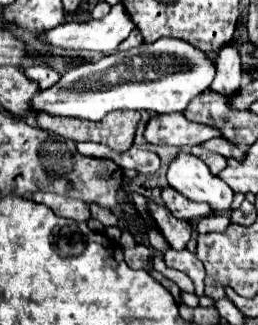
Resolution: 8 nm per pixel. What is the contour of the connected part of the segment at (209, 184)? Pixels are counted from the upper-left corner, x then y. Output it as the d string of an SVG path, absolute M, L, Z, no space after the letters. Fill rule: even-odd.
M182 149L168 167L168 183L192 201L206 201L212 211L228 211L234 197L232 189L212 175L202 159Z

